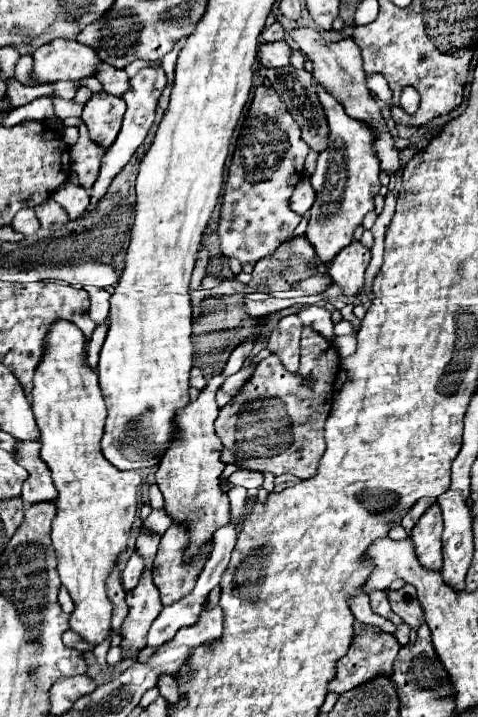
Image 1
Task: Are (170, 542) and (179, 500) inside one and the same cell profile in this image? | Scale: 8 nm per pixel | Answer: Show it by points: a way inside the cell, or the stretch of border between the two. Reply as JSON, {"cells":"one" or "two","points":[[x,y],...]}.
{"cells":"two","points":[[172,522],[184,527],[188,533],[187,550],[183,555],[184,562],[191,562],[200,555],[201,549],[205,545],[212,542]]}

